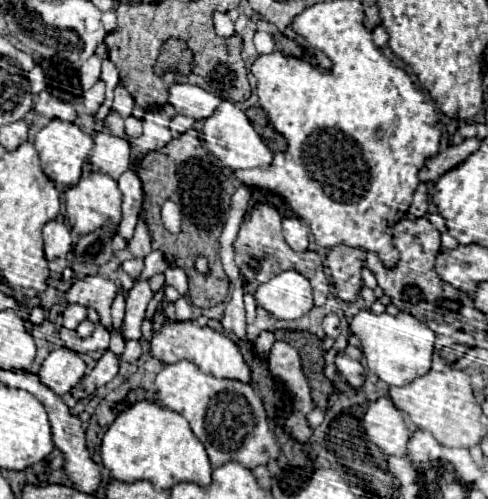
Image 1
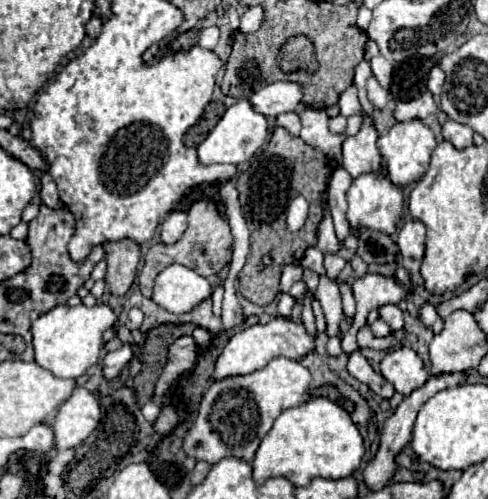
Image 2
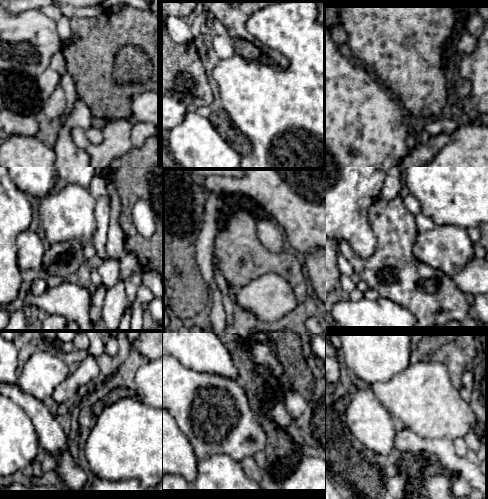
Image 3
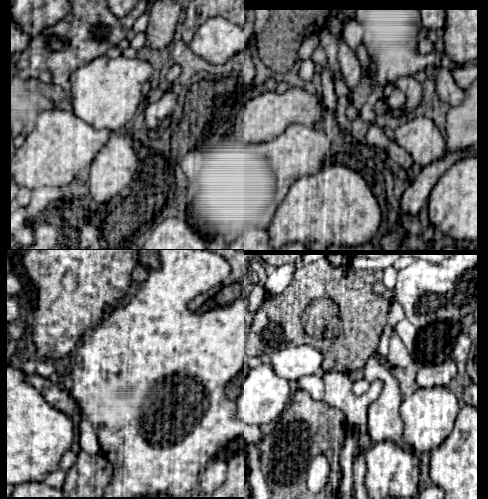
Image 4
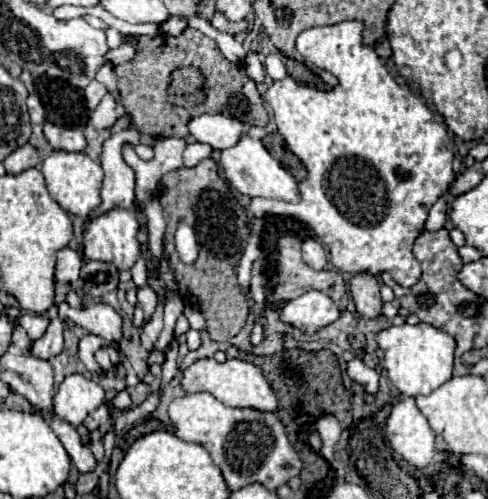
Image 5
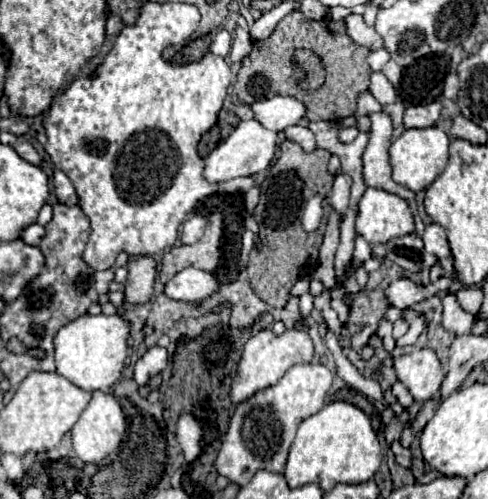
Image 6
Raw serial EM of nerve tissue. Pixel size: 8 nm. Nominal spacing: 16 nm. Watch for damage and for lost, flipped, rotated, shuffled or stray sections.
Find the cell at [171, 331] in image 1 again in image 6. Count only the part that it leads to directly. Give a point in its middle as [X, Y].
[267, 358]

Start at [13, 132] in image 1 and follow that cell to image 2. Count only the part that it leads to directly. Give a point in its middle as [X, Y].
[460, 136]

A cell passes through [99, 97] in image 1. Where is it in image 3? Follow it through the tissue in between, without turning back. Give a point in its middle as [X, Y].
[51, 108]

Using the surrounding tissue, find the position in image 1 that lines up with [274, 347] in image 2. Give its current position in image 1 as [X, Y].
[191, 351]

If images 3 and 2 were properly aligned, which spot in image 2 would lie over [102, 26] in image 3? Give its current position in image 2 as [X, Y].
[324, 15]

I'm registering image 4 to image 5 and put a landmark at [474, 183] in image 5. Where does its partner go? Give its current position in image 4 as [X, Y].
[49, 401]

